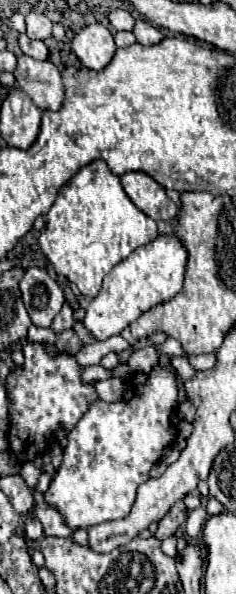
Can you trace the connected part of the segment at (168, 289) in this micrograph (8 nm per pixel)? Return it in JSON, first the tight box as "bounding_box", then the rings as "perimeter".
{"bounding_box":[83,236,187,340],"perimeter":[[[157,236],[151,244],[137,248],[103,278],[103,288],[91,300],[83,318],[87,332],[95,340],[107,340],[109,336],[121,334],[123,328],[131,326],[141,316],[141,312],[147,312],[155,304],[173,298],[183,288],[185,262],[187,252],[175,236]]]}

